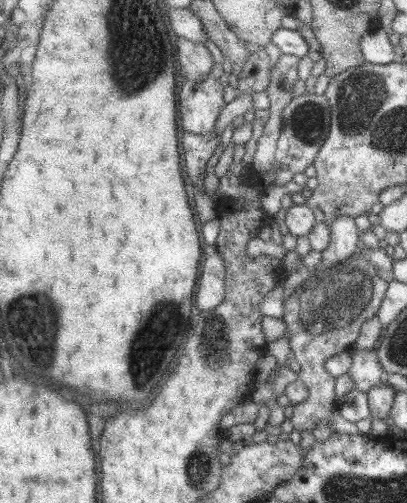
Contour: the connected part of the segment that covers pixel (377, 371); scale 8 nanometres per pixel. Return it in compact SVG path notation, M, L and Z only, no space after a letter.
M354 350L347 371L354 380L355 388L367 392L371 387L383 383L384 371L375 350Z

